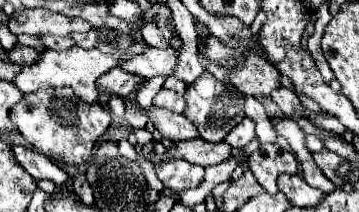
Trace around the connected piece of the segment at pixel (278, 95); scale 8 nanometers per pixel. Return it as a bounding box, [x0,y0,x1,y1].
[271,89,305,117]

